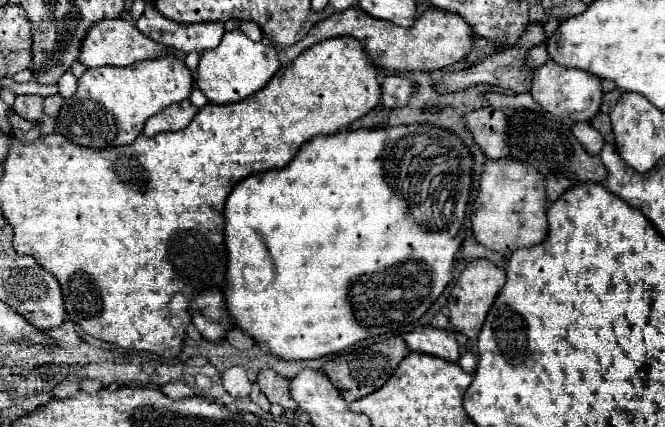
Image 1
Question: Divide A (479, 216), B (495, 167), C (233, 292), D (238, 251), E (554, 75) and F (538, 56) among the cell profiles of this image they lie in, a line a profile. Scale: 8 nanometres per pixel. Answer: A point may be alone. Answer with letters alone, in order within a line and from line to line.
A B
C D
E
F

